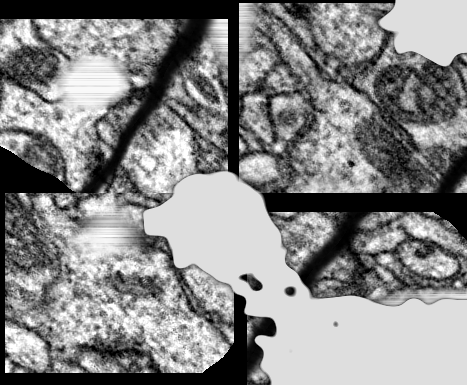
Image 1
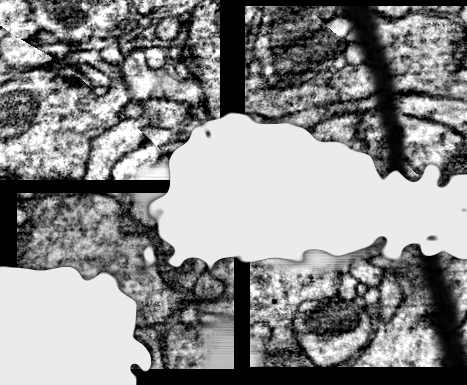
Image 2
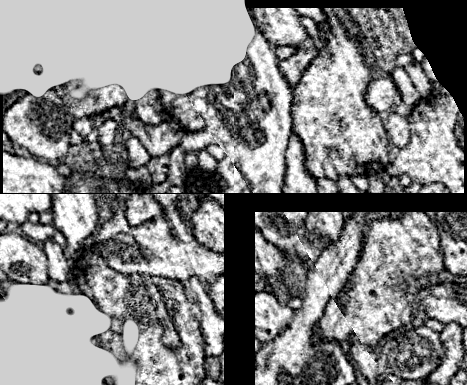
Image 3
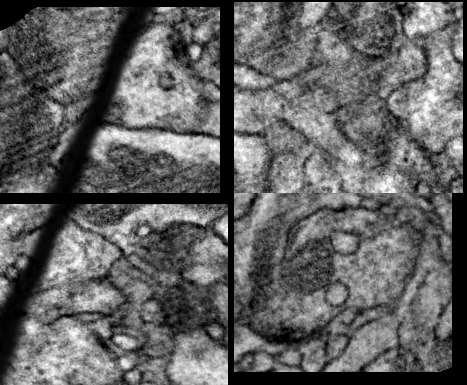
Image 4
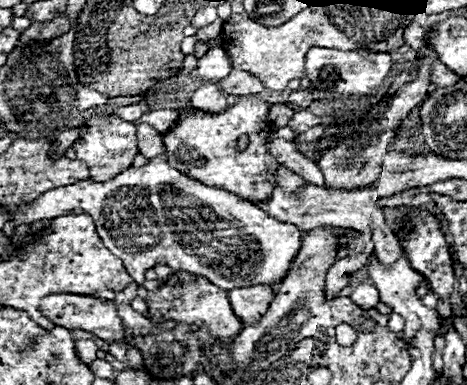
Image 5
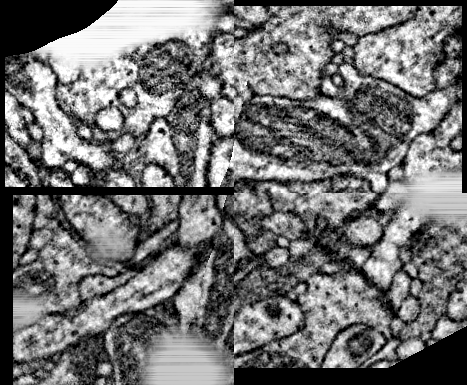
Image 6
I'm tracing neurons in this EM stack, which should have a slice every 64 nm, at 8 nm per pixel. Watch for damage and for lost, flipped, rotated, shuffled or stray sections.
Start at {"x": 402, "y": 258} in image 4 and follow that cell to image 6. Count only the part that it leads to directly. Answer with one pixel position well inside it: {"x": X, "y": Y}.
{"x": 172, "y": 45}

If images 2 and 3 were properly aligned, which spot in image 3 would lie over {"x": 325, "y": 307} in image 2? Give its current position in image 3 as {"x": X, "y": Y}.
{"x": 58, "y": 109}

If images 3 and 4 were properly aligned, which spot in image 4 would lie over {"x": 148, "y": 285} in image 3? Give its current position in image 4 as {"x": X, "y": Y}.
{"x": 295, "y": 264}

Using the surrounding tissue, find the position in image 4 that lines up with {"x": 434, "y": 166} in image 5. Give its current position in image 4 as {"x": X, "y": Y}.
{"x": 370, "y": 66}

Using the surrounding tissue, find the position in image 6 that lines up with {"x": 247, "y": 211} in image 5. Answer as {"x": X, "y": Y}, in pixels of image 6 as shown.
{"x": 276, "y": 176}

